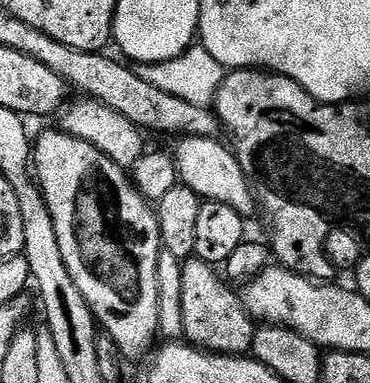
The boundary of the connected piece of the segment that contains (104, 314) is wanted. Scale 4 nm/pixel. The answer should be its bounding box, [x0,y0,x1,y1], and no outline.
[33,129,161,360]

